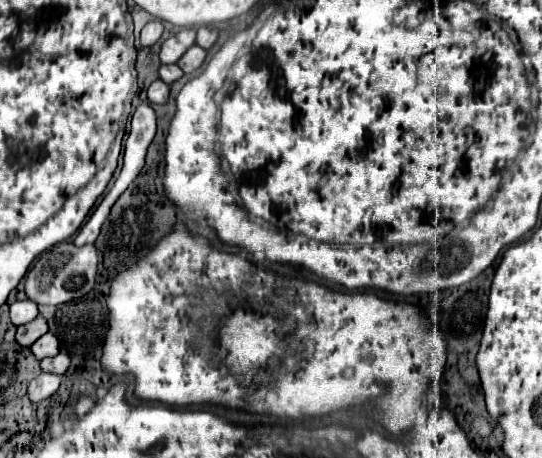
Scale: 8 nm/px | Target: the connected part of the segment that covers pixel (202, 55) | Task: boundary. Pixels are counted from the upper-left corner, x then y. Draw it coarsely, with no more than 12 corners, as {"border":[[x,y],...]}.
{"border":[[192,45],[180,59],[184,73],[194,73],[206,59],[206,49]]}

